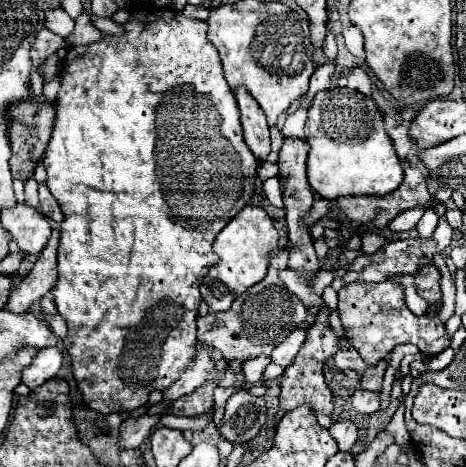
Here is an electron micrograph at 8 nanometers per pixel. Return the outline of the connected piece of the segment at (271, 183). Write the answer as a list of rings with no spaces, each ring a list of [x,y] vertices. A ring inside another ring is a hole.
[[[272,177],[272,179],[266,179],[262,183],[262,189],[264,189],[264,195],[266,199],[276,205],[276,207],[284,207],[284,201],[282,201],[282,193],[278,189],[278,177]]]

